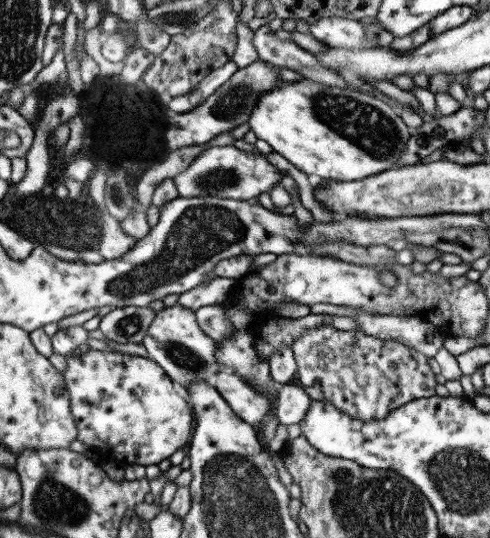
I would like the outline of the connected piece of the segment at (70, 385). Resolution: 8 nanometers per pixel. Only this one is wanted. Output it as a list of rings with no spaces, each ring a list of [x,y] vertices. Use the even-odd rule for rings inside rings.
[[[84,348],[68,357],[63,375],[78,439],[95,449],[103,461],[114,461],[124,468],[133,464],[158,465],[174,451],[187,446],[193,427],[192,406],[175,391],[171,378],[152,359]]]

